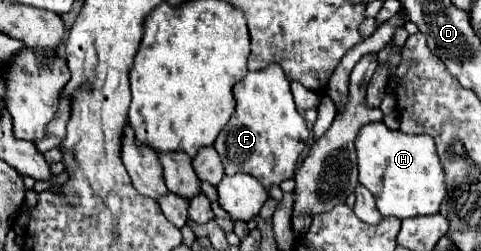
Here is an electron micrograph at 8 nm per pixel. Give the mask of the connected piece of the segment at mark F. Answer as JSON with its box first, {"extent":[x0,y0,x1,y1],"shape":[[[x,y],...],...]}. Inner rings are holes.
{"extent":[214,64,308,188],"shape":[[[268,64],[262,70],[248,72],[234,84],[236,112],[220,130],[214,148],[218,150],[228,176],[246,172],[262,182],[264,188],[280,184],[294,176],[294,166],[308,142],[308,128],[294,106],[290,82],[280,64]]]}

